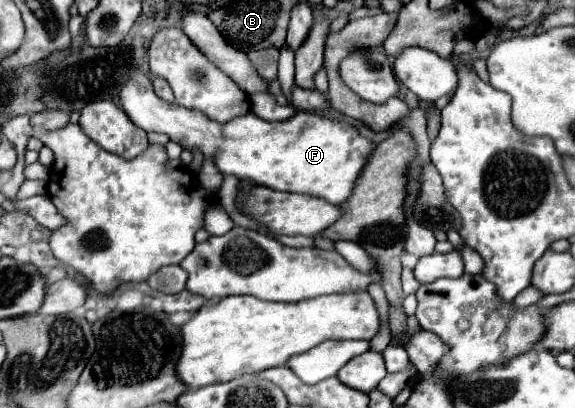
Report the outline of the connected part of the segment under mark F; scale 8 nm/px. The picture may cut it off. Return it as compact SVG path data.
M134 73L126 81L126 85L120 91L120 101L122 101L122 109L126 111L126 115L138 127L142 127L144 131L164 133L174 143L182 145L188 151L198 149L204 157L214 161L214 165L220 169L222 175L234 175L240 181L250 181L254 185L270 187L274 191L290 191L290 193L304 193L304 195L320 197L332 205L340 205L342 201L346 201L350 197L352 185L354 185L356 177L360 175L368 155L374 149L374 145L368 139L364 139L350 123L336 121L332 117L318 117L314 113L296 113L292 119L280 121L280 123L268 123L268 121L256 117L254 113L246 113L246 115L236 117L228 123L218 123L218 121L204 117L204 113L200 113L200 111L184 109L176 103L164 103L154 93L152 83L144 73Z

